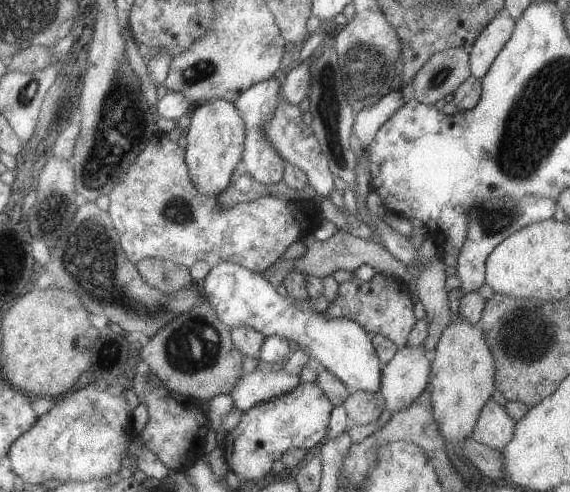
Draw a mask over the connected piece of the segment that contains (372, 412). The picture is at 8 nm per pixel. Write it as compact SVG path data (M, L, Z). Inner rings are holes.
M350 392L341 405L353 425L368 425L376 421L385 409L385 401L379 392Z

